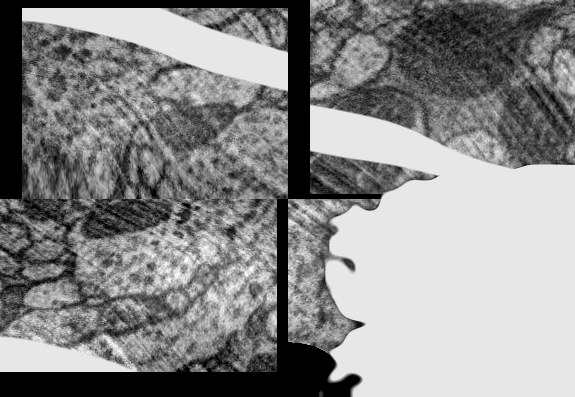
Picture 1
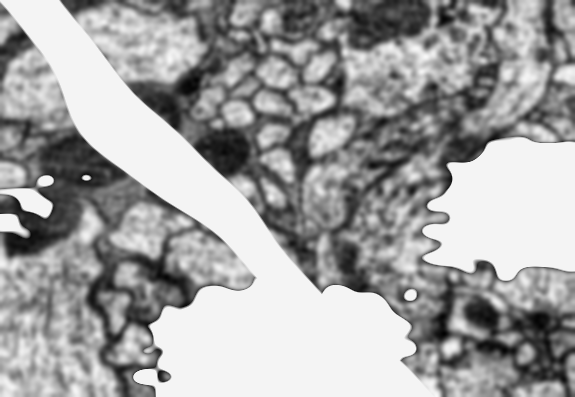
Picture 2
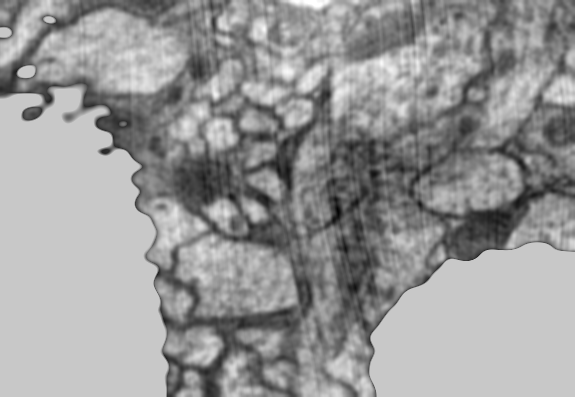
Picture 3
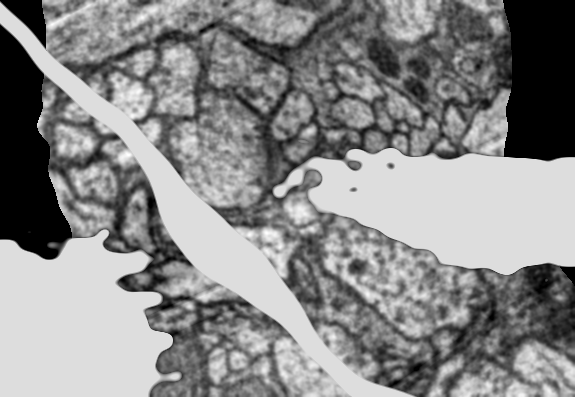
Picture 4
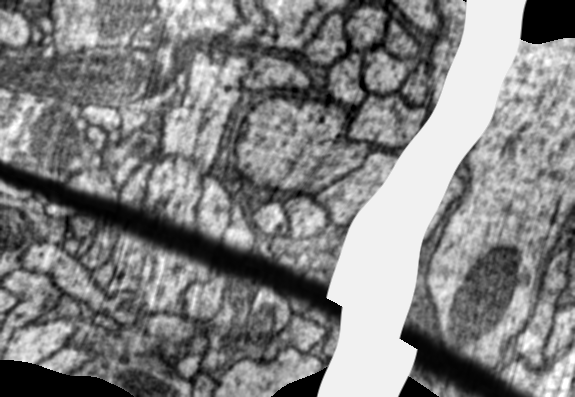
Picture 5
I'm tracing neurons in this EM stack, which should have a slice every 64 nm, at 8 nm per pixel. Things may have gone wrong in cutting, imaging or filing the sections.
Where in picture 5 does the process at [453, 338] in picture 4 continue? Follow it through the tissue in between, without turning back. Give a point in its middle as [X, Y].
[103, 274]

